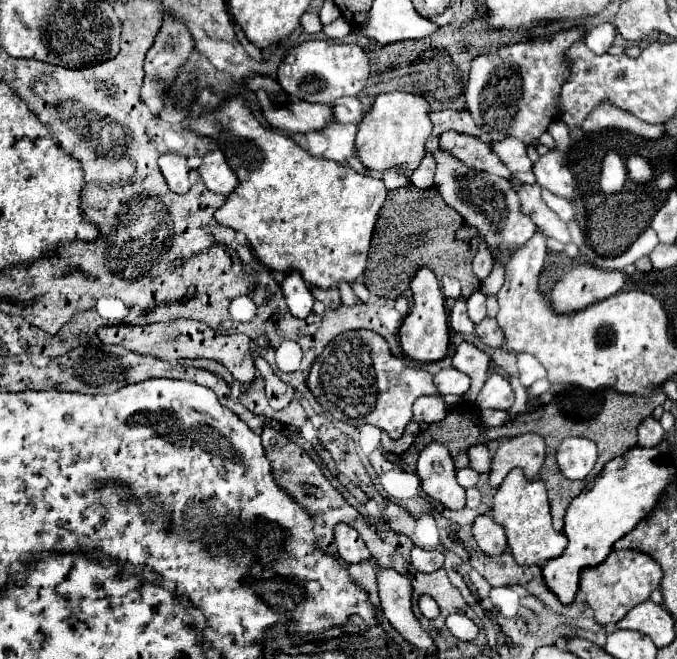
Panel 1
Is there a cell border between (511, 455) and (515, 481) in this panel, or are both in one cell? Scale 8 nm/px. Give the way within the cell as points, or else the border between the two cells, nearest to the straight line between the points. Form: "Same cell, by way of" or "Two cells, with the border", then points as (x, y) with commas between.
Two cells, with the border (496, 489), (504, 481), (504, 478), (516, 468), (522, 469), (526, 478), (536, 479), (539, 477)

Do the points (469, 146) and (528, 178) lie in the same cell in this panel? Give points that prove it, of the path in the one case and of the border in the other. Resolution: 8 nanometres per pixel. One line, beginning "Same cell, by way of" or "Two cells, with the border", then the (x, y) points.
Two cells, with the border (490, 141), (493, 153), (498, 155), (502, 164), (513, 175), (511, 181)

